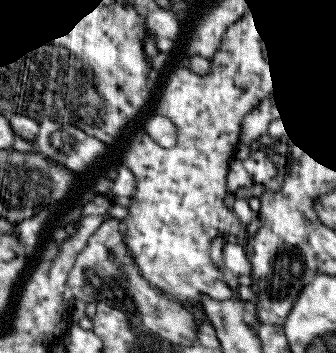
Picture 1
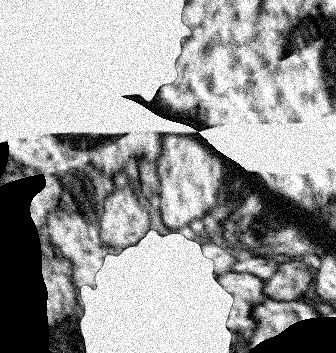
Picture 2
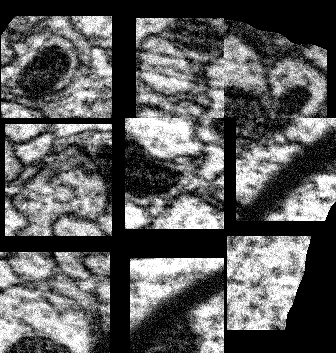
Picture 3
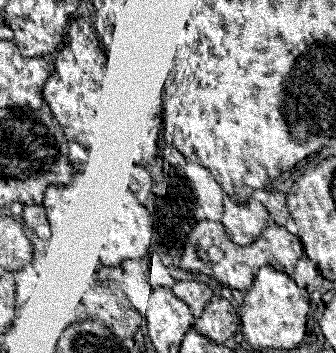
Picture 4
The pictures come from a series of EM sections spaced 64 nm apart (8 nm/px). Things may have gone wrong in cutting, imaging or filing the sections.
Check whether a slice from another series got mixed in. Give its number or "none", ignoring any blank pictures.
1

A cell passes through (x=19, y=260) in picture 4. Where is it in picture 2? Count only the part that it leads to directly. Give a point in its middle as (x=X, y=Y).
(x=125, y=222)

